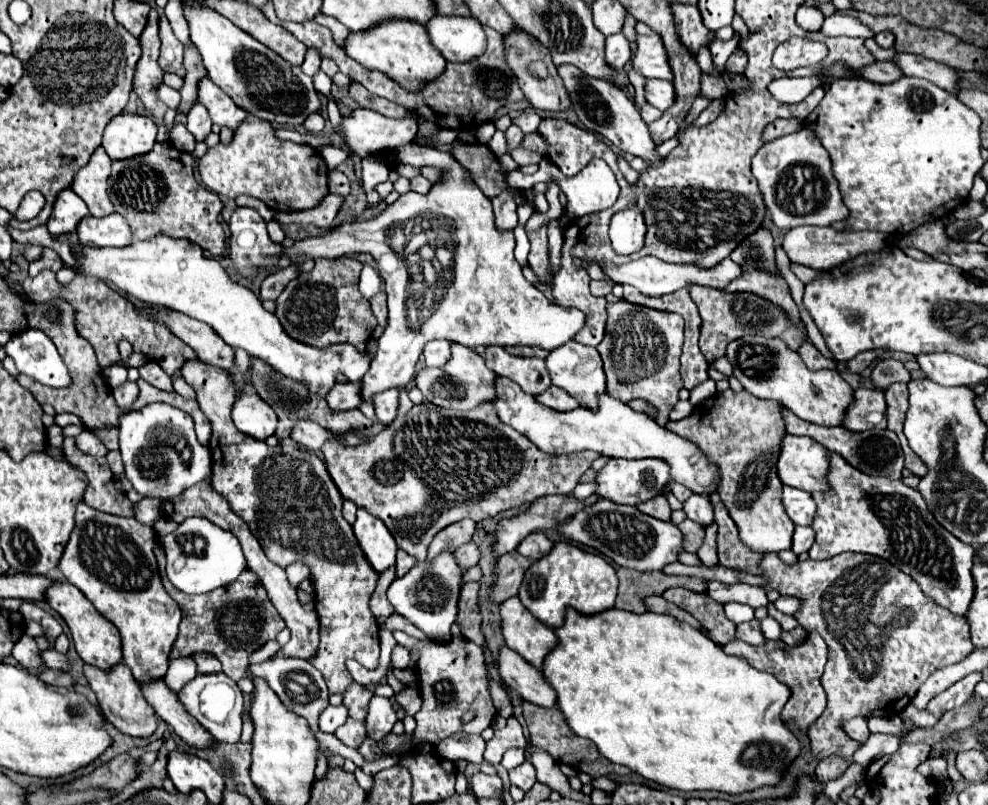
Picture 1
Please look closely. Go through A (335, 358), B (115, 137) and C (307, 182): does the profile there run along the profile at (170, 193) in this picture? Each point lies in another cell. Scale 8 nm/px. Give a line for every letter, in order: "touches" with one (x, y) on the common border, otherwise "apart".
A: touches (172, 237)
B: touches (136, 154)
C: touches (211, 190)

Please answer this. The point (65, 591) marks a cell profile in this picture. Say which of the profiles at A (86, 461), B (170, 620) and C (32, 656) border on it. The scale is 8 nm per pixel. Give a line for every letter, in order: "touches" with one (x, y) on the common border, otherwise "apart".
A: apart
B: touches (100, 613)
C: apart

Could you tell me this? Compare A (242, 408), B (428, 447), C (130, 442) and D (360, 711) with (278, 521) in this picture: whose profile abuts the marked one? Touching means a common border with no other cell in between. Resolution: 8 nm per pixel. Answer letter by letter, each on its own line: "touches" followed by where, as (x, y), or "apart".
A: touches (237, 427)
B: touches (332, 477)
C: touches (210, 460)
D: touches (348, 688)

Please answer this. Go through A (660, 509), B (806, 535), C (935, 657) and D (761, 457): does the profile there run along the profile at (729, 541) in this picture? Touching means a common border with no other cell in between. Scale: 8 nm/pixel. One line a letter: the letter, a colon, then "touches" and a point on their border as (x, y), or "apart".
A: apart
B: apart
C: touches (760, 565)
D: touches (736, 525)

